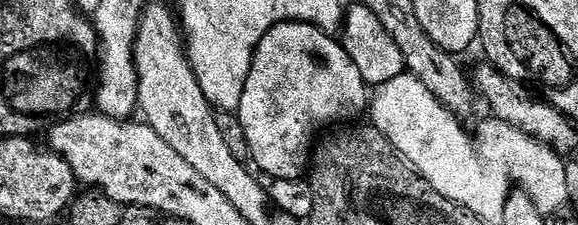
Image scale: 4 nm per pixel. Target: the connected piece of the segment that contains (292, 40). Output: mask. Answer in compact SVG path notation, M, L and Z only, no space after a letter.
M277 23L254 50L252 69L246 78L236 114L240 125L244 125L244 137L248 137L253 166L263 175L300 179L311 166L312 148L319 138L318 131L349 124L357 120L354 119L357 115L365 116L367 111L368 84L364 77L360 77L360 69L356 69L352 57L348 57L345 47L333 34L310 23Z

